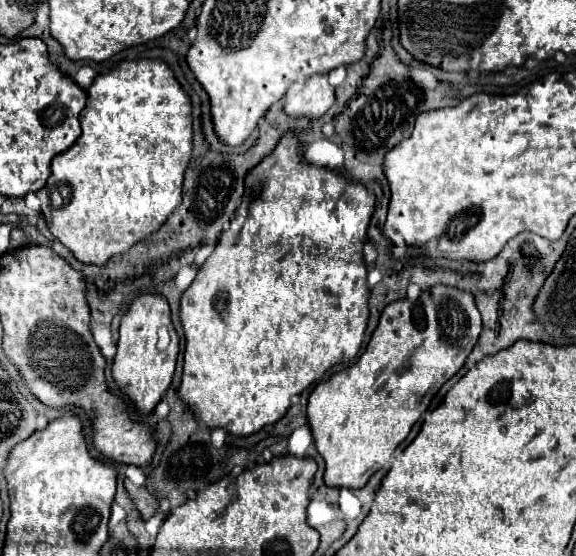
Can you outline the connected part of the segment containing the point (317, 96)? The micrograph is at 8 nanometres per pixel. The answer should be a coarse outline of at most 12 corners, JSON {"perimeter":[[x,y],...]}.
{"perimeter":[[327,74],[295,82],[285,112],[319,118],[335,104]]}

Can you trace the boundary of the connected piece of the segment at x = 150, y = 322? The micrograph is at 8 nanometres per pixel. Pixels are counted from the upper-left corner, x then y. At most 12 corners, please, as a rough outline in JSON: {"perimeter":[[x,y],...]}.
{"perimeter":[[161,294],[121,318],[113,378],[141,412],[172,382],[179,336]]}

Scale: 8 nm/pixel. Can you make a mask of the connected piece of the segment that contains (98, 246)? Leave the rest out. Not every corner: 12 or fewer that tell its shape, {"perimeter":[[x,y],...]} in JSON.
{"perimeter":[[165,62],[99,74],[37,192],[103,266],[181,206],[193,104]]}

